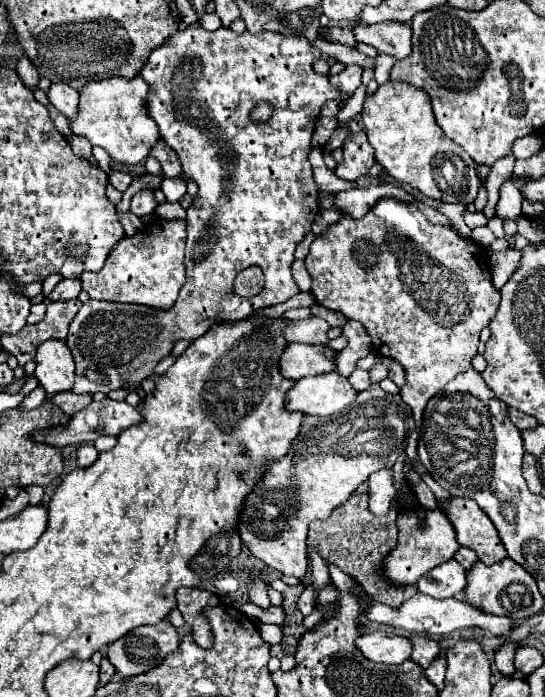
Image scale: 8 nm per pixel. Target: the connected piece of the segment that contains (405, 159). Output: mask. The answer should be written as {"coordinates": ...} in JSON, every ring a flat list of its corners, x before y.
{"coordinates":[[401,81,379,85,377,93,365,99,363,125,371,147,375,149,375,159,395,181,437,201,447,199,449,203,473,203,481,185,473,159,443,135,433,117,431,99,423,89]]}

